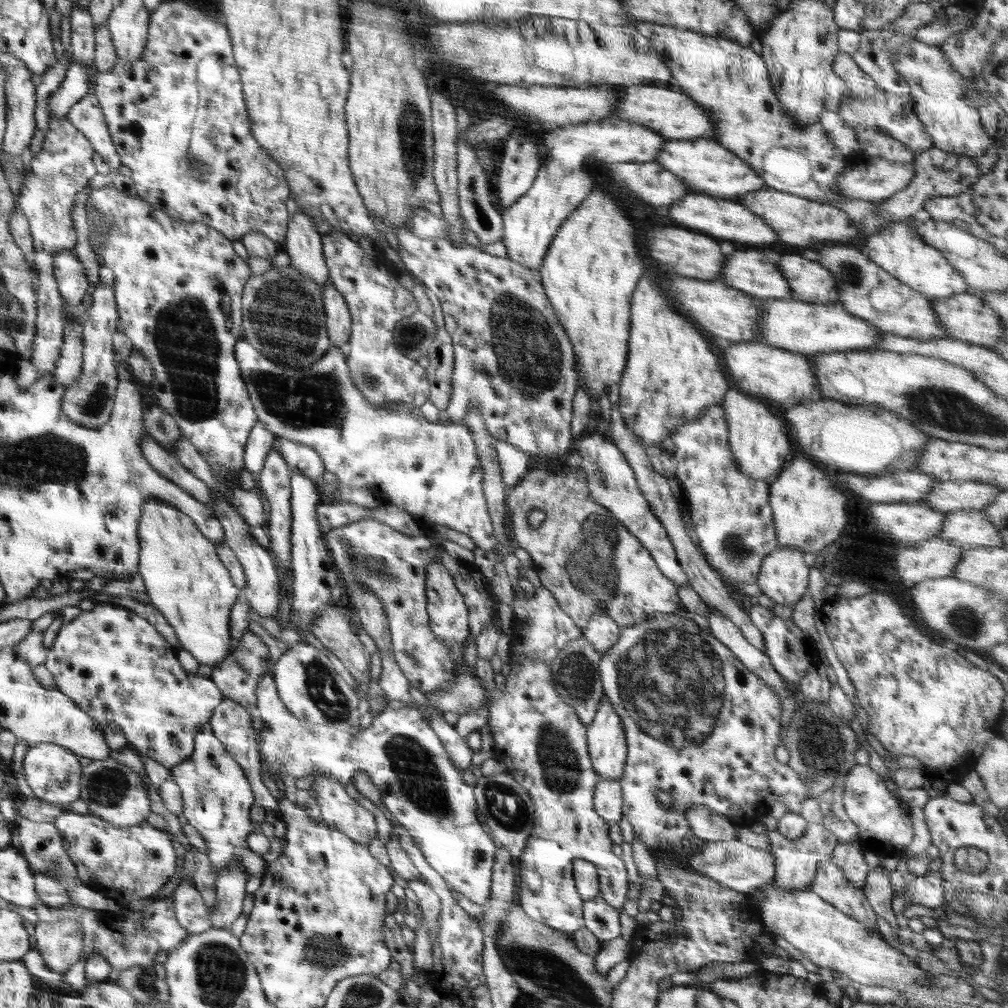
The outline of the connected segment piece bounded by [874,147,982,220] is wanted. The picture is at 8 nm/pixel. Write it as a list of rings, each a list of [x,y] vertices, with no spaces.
[[[932,147],[928,150],[915,152],[912,162],[916,169],[916,176],[912,182],[890,196],[890,198],[882,199],[876,204],[876,215],[888,220],[904,219],[910,215],[923,214],[924,204],[930,198],[936,196],[956,196],[965,192],[970,192],[973,184],[982,176],[980,166],[976,157],[967,157],[956,153],[949,153],[940,148]]]

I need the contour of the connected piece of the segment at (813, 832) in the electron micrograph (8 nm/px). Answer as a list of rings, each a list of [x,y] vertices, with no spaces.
[[[808,823],[806,831],[796,839],[788,839],[782,836],[778,830],[767,830],[767,836],[771,843],[771,850],[776,858],[776,874],[773,877],[774,885],[780,887],[780,889],[786,889],[786,891],[810,888],[817,871],[817,866],[820,862],[833,858],[834,848],[838,846],[839,842],[832,831],[816,823]]]

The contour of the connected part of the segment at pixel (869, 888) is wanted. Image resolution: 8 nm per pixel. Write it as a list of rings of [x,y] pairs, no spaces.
[[[875,870],[869,871],[862,889],[874,912],[888,921],[892,932],[898,932],[897,916],[894,915],[891,905],[894,891],[889,875]]]

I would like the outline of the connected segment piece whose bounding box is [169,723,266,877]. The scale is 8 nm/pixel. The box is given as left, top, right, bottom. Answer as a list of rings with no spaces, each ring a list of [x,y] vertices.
[[[208,723],[197,731],[193,754],[169,770],[170,779],[181,791],[183,822],[194,827],[206,841],[209,851],[206,856],[214,872],[218,874],[228,862],[241,862],[247,868],[248,876],[264,876],[266,862],[262,856],[256,856],[246,842],[253,825],[250,808],[255,803],[250,784],[244,769],[227,754]]]

